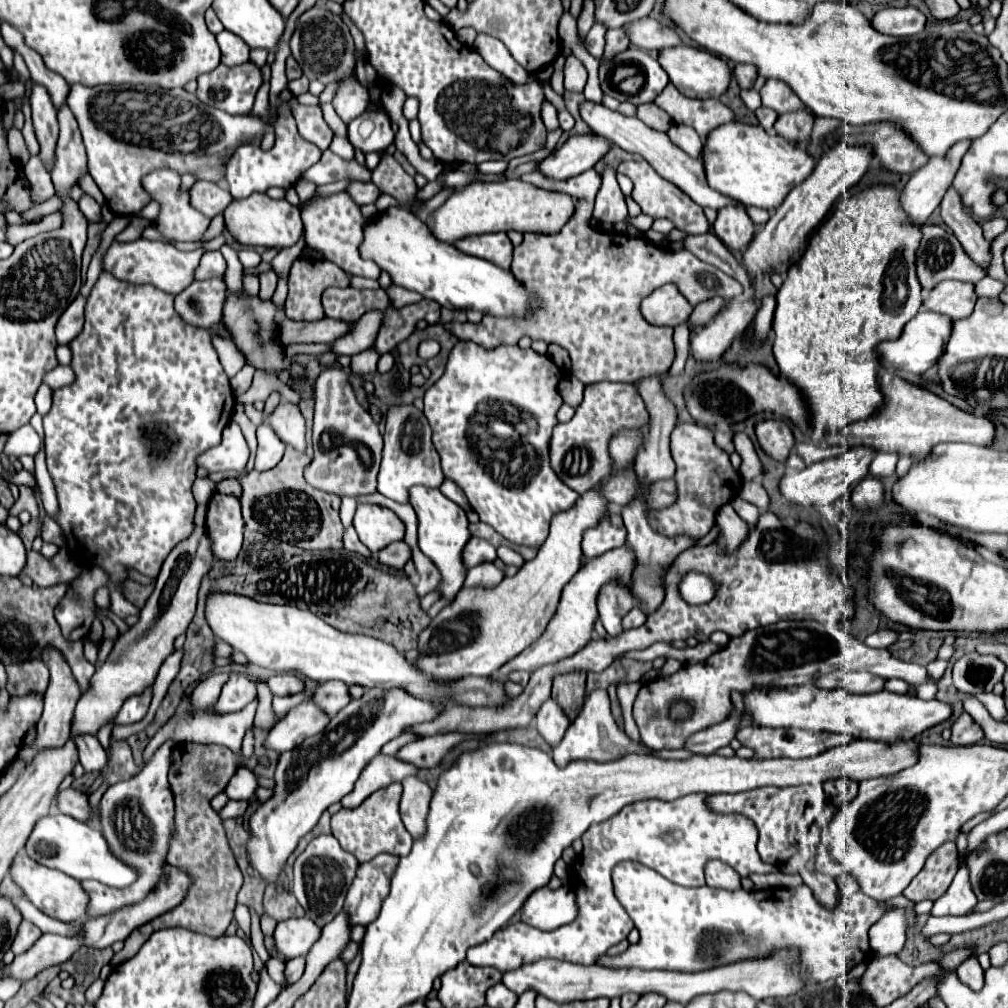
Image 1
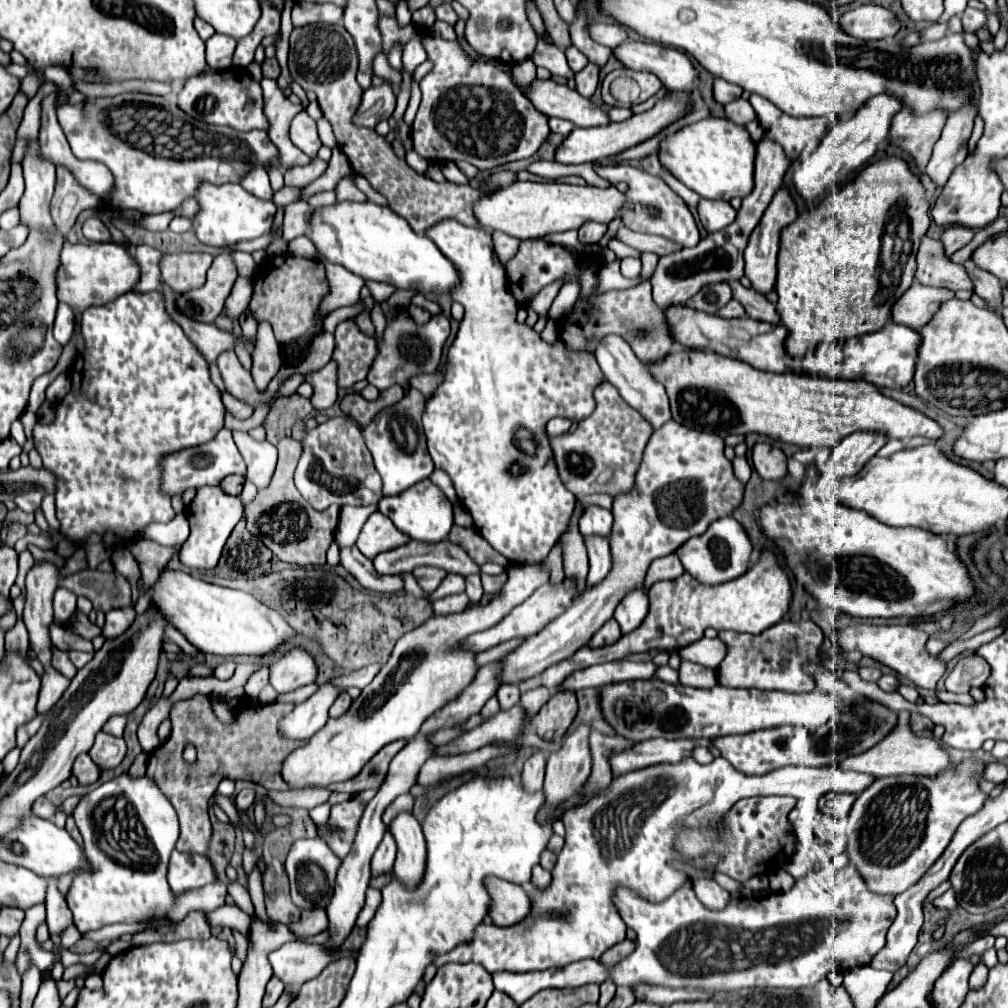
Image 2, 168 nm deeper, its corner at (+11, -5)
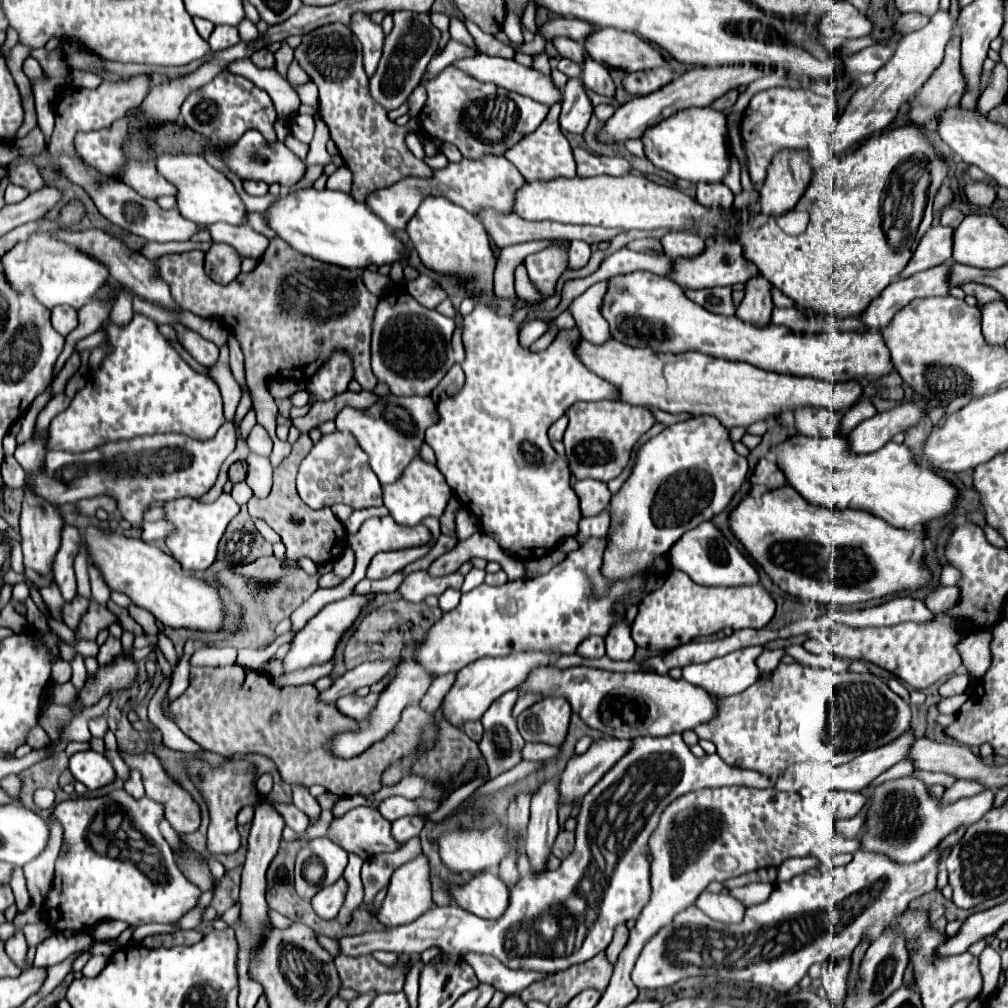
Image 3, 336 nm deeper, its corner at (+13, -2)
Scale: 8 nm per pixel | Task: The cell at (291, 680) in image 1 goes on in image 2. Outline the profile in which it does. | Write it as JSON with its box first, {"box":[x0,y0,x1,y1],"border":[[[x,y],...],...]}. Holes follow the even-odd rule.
{"box":[270,649,316,693],"border":[[[290,649],[270,665],[270,685],[278,693],[288,693],[310,685],[316,679],[316,663],[304,649]]]}

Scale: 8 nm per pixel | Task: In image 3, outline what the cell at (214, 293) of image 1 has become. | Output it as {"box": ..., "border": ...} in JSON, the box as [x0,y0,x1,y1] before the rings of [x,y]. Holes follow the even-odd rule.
{"box":[206,244,240,284],"border":[[[212,244],[206,252],[206,262],[210,262],[212,280],[218,284],[230,284],[240,274],[240,254],[228,244]]]}

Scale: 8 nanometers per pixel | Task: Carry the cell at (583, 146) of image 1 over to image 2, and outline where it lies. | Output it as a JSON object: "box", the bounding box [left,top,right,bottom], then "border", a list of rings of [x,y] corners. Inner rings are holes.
{"box":[554,91,690,165],"border":[[[670,91],[670,99],[662,99],[662,103],[656,103],[654,109],[646,111],[646,113],[638,113],[622,123],[610,123],[610,127],[590,127],[590,129],[574,129],[556,149],[554,159],[558,163],[564,165],[580,165],[586,161],[602,161],[608,159],[612,155],[622,153],[628,147],[634,147],[650,137],[654,137],[656,133],[660,133],[664,127],[668,127],[672,121],[676,121],[678,117],[684,115],[686,105],[690,103],[690,95],[688,93],[672,93]]]}

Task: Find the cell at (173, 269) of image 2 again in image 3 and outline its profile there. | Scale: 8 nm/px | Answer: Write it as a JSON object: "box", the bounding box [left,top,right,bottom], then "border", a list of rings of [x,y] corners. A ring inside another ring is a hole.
{"box":[158,238,378,468],"border":[[[280,238],[270,240],[260,264],[252,272],[238,276],[238,286],[220,286],[210,280],[204,272],[204,252],[200,250],[166,254],[158,260],[160,278],[168,284],[172,300],[182,310],[224,322],[240,342],[258,424],[262,424],[274,440],[270,454],[274,468],[288,458],[290,444],[276,438],[278,408],[274,398],[266,392],[268,378],[282,376],[306,382],[332,358],[332,352],[348,352],[352,356],[354,380],[370,392],[378,384],[370,368],[370,332],[378,296],[364,286],[356,268],[324,264],[288,248]]]}

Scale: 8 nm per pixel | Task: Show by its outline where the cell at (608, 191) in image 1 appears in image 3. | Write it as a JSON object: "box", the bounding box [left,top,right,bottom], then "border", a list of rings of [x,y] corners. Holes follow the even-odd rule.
{"box":[568,240,590,270],"border":[[[574,240],[574,242],[570,244],[568,268],[570,268],[570,270],[580,270],[582,266],[586,266],[588,258],[590,258],[590,244],[580,242],[580,240]]]}

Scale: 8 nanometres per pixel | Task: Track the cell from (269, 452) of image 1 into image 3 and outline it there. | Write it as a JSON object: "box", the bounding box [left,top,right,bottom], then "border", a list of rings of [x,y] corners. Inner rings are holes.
{"box":[244,456,272,498],"border":[[[248,456],[248,474],[244,480],[254,496],[258,498],[266,498],[272,490],[272,466],[268,458],[262,456]]]}

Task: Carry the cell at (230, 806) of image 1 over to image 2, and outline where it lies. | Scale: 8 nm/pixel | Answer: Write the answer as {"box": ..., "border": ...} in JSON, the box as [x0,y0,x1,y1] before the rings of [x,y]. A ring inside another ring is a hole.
{"box":[234,789,256,811],"border":[[[244,789],[244,791],[240,791],[240,793],[236,795],[236,799],[234,799],[236,809],[238,809],[238,811],[246,811],[246,809],[254,803],[254,797],[256,797],[256,793],[254,793],[252,789]]]}

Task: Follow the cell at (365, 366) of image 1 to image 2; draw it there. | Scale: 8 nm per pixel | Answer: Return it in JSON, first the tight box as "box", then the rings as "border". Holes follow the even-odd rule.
{"box":[306,361,338,409],"border":[[[330,361],[326,367],[320,371],[308,373],[306,381],[314,385],[314,395],[312,395],[312,405],[316,409],[328,409],[336,403],[338,399],[338,363]]]}

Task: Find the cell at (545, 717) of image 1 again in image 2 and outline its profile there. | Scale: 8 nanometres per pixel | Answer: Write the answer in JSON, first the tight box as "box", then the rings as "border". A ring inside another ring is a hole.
{"box":[522,749,546,791],"border":[[[538,749],[526,763],[522,771],[522,783],[526,783],[528,791],[542,789],[544,783],[544,767],[546,767],[546,753]]]}

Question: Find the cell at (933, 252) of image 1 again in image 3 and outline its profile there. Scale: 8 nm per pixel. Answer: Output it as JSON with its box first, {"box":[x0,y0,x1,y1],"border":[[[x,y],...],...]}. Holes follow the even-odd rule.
{"box":[962,284,1006,308],"border":[[[964,284],[964,286],[962,286],[962,290],[964,290],[966,294],[974,296],[974,298],[978,300],[978,304],[976,304],[978,308],[982,308],[984,304],[996,302],[996,300],[1002,300],[1002,302],[1006,302],[1006,300],[1004,300],[1004,296],[1002,296],[1000,292],[996,292],[996,290],[988,288],[988,286],[982,286],[982,284]]]}

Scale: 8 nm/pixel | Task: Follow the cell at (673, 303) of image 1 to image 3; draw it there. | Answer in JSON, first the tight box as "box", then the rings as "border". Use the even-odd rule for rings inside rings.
{"box":[670,238,760,290],"border":[[[726,238],[726,240],[706,240],[706,250],[696,258],[676,258],[676,266],[670,278],[680,286],[696,290],[696,288],[712,288],[712,286],[734,286],[738,282],[746,284],[758,274],[760,270],[750,260],[742,258],[742,252],[738,250],[738,242]]]}

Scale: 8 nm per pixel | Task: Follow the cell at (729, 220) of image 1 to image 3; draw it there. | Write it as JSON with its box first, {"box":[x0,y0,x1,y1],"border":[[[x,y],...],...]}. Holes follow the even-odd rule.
{"box":[696,182,734,208],"border":[[[700,182],[696,184],[698,192],[696,192],[696,198],[700,200],[700,204],[704,206],[722,206],[722,208],[730,208],[732,206],[732,200],[734,200],[734,194],[730,192],[730,188],[722,182],[716,182],[716,184],[706,184],[706,182]]]}

